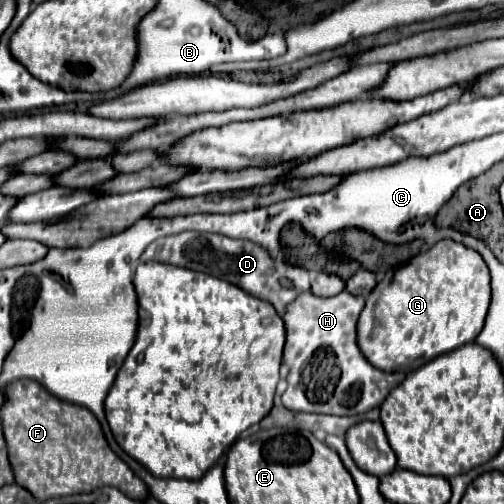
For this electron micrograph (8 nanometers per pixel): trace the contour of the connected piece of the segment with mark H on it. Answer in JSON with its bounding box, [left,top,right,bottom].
[282,291,404,415]

